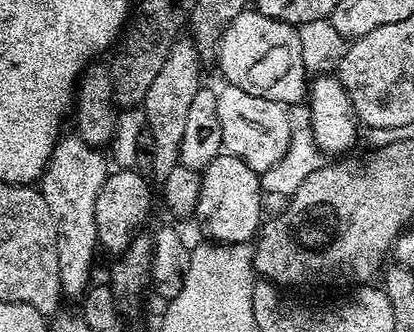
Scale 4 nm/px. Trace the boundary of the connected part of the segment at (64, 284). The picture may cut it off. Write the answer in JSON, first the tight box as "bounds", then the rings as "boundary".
{"bounds":[39,133,107,297],"boundary":[[[76,133],[66,134],[58,139],[45,172],[39,180],[41,195],[47,201],[47,209],[51,209],[57,222],[59,281],[61,294],[65,297],[81,297],[89,290],[93,258],[99,255],[95,229],[95,197],[99,197],[99,189],[103,189],[103,181],[107,174],[107,159],[101,154],[98,148],[84,143]]]}

